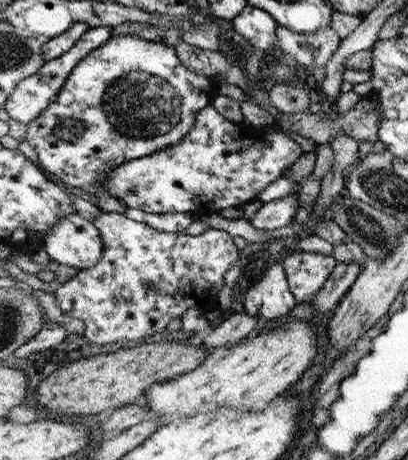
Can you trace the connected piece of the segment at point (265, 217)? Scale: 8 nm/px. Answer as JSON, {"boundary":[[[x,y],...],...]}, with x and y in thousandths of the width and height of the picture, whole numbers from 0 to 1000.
{"boundary":[[[730,417],[691,433],[657,439],[608,483],[627,498],[652,502],[662,511],[686,493],[706,491],[735,454]]]}

